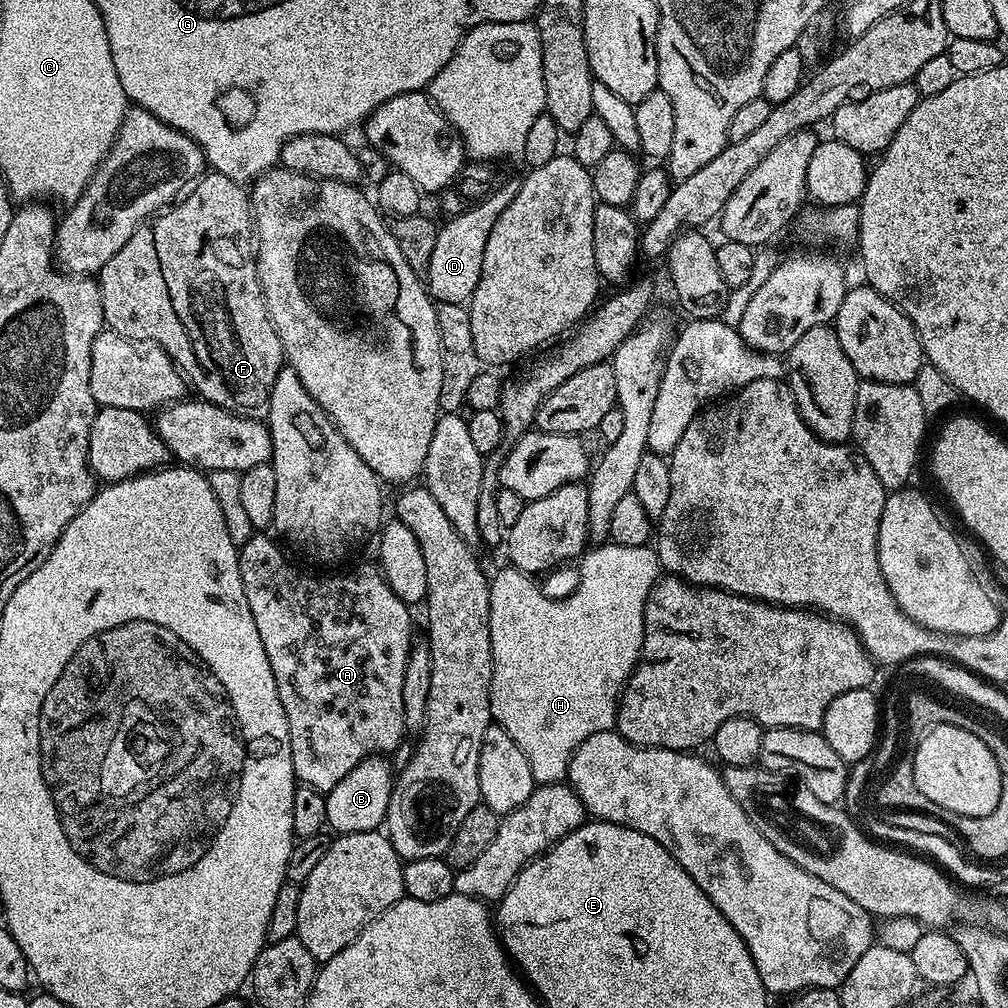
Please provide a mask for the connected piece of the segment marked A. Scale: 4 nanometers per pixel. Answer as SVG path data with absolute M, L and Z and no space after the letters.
M252 534L245 544L239 545L240 573L242 586L246 594L246 602L250 602L250 614L254 614L254 626L258 626L258 634L262 638L262 646L266 646L266 658L270 658L270 670L274 670L274 682L278 686L278 698L282 698L282 710L286 710L286 722L290 730L290 754L294 762L294 774L300 784L310 786L314 790L327 793L358 762L367 756L389 754L400 744L400 739L406 736L404 719L402 718L402 678L406 675L406 662L410 658L410 650L414 643L412 636L412 616L409 605L394 594L392 585L383 575L376 572L344 572L341 576L311 576L300 568L295 568L284 557L284 552L271 540L268 534Z

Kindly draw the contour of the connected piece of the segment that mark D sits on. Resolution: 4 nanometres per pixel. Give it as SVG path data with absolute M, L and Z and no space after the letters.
M521 175L512 176L509 179L507 177L500 184L497 193L483 197L480 201L475 203L477 204L476 206L468 210L467 208L463 209L456 215L449 217L448 219L450 220L445 225L442 224L439 227L436 233L433 257L430 260L430 266L428 267L428 274L426 277L429 293L435 301L439 303L454 302L455 304L464 304L471 299L474 289L477 288L478 278L481 277L482 259L486 250L486 241L499 215L502 214L502 211L506 210L506 207L510 206L515 195L520 191L522 180L523 177Z

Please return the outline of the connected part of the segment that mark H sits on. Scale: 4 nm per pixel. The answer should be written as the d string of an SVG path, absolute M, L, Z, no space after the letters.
M611 542L601 543L599 546L593 547L591 550L585 551L584 555L579 557L580 564L580 581L576 584L576 589L569 596L564 596L561 600L551 600L538 585L535 584L533 577L526 572L520 572L511 566L505 566L495 577L491 577L488 585L488 593L490 594L490 646L492 647L492 685L490 686L490 710L495 723L499 724L502 730L506 730L506 734L510 734L510 738L514 738L514 743L518 745L518 750L522 750L522 754L526 754L526 762L530 762L530 774L535 778L537 785L541 784L558 784L567 777L568 763L570 758L578 750L578 746L582 746L582 742L586 742L586 738L590 738L590 734L598 734L599 732L611 732L616 727L616 711L620 709L620 694L624 691L624 685L628 679L632 677L632 672L636 669L636 664L640 661L640 651L644 645L644 615L646 614L646 598L650 598L650 590L655 586L657 580L661 579L662 569L660 559L656 553L655 547L643 544L642 546L622 546Z

